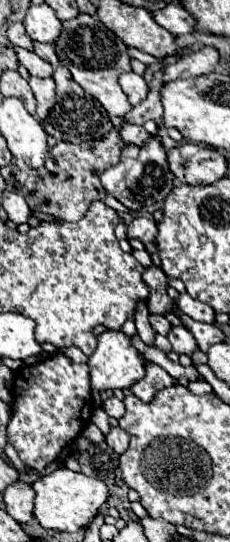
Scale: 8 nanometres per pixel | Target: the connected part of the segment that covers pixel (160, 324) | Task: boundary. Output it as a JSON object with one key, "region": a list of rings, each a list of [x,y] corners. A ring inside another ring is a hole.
{"region":[[[151,315],[151,327],[159,335],[167,335],[171,331],[171,323],[163,315]]]}

